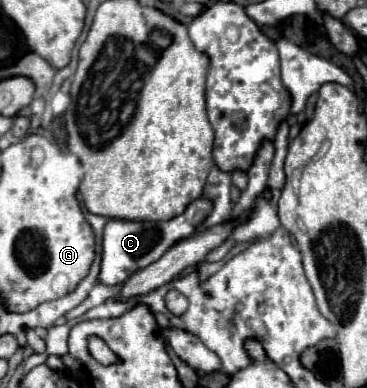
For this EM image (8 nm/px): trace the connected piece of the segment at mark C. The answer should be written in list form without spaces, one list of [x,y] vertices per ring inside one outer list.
[[[201,197],[193,203],[189,203],[189,207],[181,215],[173,217],[171,221],[133,223],[133,221],[123,221],[123,219],[111,219],[103,231],[103,255],[101,255],[99,281],[105,285],[121,285],[135,271],[155,263],[171,245],[175,245],[181,239],[191,237],[195,231],[195,215],[197,213],[207,215],[211,211],[211,207],[213,207],[211,201]]]

